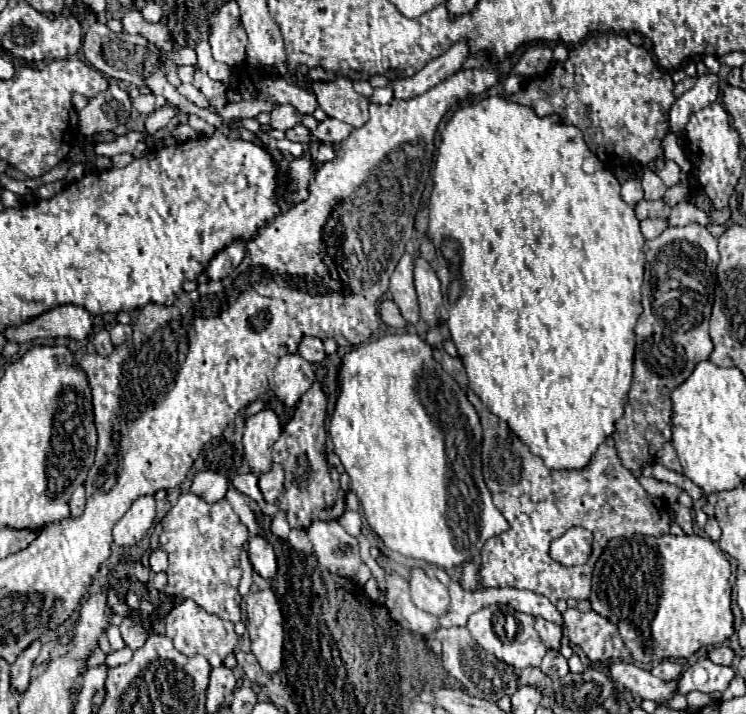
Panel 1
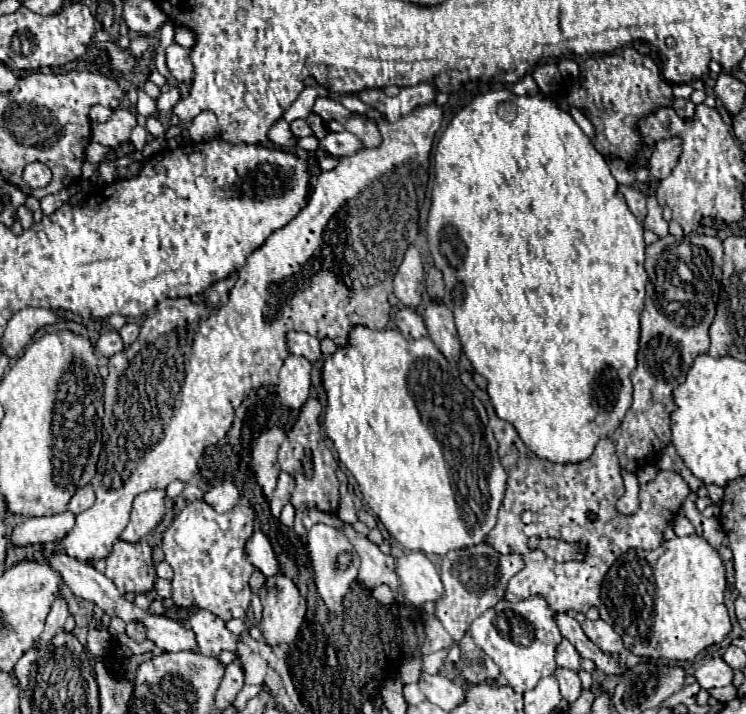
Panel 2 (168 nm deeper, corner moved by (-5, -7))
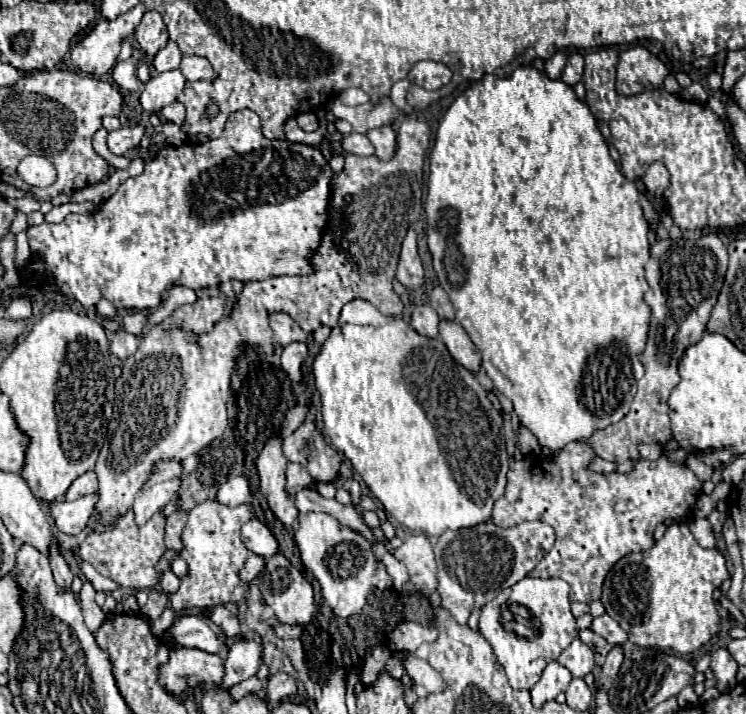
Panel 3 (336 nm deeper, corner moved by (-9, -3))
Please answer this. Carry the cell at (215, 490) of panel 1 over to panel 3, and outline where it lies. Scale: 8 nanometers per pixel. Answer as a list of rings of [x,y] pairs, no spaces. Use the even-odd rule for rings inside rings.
[[[230,477],[224,485],[220,485],[216,501],[226,507],[236,507],[250,501],[248,481],[244,477]]]

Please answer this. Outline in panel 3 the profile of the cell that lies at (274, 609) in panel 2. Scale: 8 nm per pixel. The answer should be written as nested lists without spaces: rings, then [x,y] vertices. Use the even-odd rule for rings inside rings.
[[[282,553],[266,561],[266,573],[270,575],[270,593],[262,593],[262,597],[274,609],[276,619],[286,625],[310,623],[316,605],[312,585],[302,573]]]

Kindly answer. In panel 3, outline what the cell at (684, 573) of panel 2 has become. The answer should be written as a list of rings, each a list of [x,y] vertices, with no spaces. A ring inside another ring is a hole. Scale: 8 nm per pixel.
[[[672,523],[656,545],[642,553],[622,557],[606,575],[602,589],[602,603],[606,613],[628,633],[628,639],[640,647],[672,649],[674,653],[688,655],[698,651],[720,631],[720,615],[714,601],[714,589],[728,579],[724,557],[718,549],[704,549],[692,537],[686,525]]]

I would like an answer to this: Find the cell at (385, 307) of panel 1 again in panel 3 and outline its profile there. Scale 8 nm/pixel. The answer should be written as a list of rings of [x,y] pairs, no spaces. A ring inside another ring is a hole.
[[[418,305],[412,311],[410,327],[414,327],[414,331],[418,331],[420,335],[438,337],[438,321],[440,321],[440,317],[436,315],[436,311],[430,305]]]

